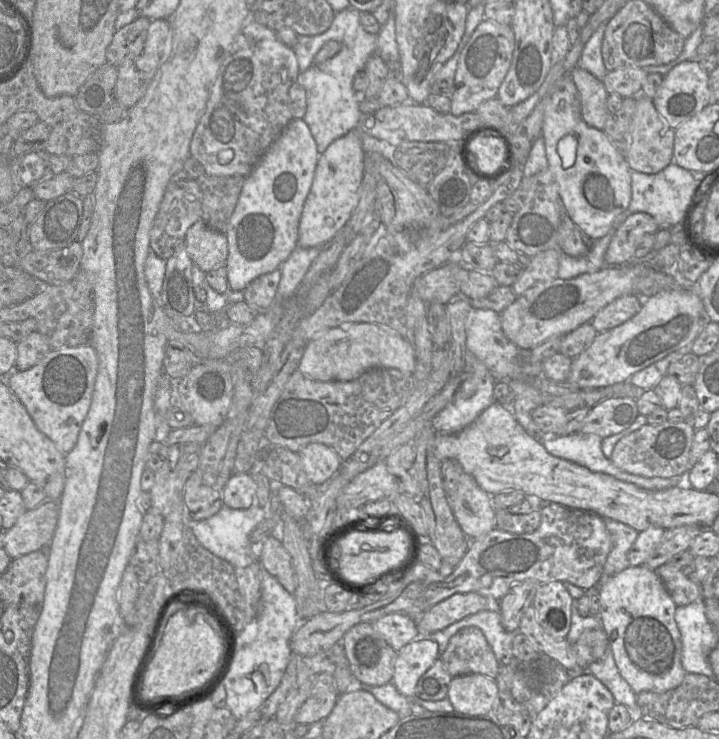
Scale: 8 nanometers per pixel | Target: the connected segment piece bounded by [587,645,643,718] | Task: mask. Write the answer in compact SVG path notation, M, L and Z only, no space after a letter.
M610 645L604 656L590 664L587 671L608 688L613 695L615 703L624 705L634 714L634 718L643 717L637 704L637 694L621 676Z

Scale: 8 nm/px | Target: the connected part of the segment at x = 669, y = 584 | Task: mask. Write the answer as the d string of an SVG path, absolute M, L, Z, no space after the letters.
M665 563L655 571L677 606L686 606L702 599L700 585L686 577L681 569Z

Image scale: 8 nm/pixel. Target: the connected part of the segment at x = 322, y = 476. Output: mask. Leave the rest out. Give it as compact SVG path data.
M311 443L298 453L310 483L323 485L339 471L343 460L330 447L321 443Z

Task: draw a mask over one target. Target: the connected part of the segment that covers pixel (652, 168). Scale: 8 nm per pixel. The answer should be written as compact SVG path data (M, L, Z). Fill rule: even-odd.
M642 93L635 98L636 110L630 124L624 156L631 170L656 174L673 162L675 130L662 119L651 99Z

